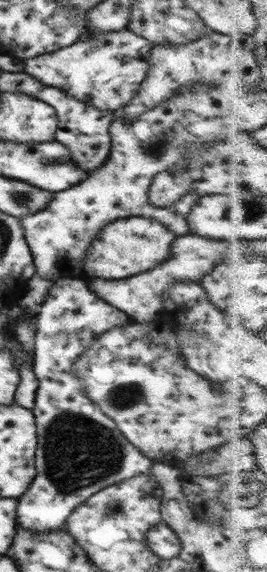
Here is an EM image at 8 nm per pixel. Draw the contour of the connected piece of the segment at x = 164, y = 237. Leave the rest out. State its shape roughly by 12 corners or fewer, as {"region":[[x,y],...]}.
{"region":[[145,217],[106,224],[84,258],[89,278],[155,268],[177,236]]}

